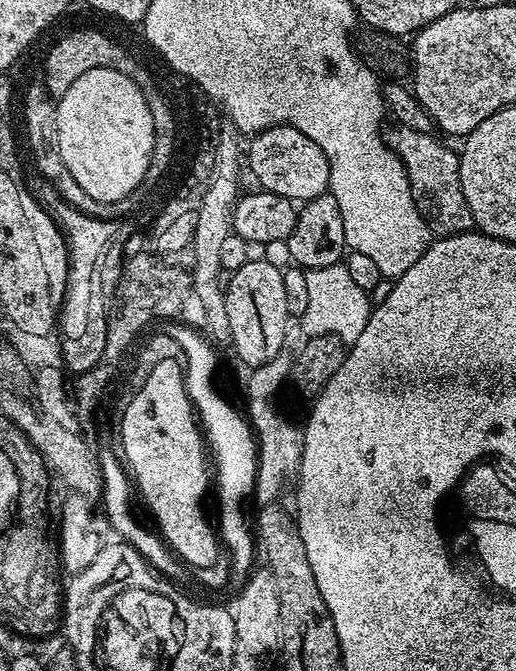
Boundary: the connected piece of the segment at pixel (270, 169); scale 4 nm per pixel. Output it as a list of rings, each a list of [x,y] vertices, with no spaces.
[[[280,124],[257,133],[246,148],[246,166],[263,191],[293,202],[313,200],[329,191],[329,160],[316,142],[291,125]]]

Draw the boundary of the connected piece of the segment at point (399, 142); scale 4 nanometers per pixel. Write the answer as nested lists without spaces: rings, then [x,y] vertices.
[[[401,126],[393,129],[393,132],[389,131],[386,136],[388,146],[396,151],[404,164],[416,209],[420,211],[428,227],[437,237],[457,236],[463,232],[473,231],[470,206],[466,206],[466,194],[462,194],[460,158],[457,149],[447,148],[443,144],[445,141],[432,132],[419,132]]]

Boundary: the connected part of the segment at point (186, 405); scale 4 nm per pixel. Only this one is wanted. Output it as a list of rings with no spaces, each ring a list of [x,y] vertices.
[[[177,360],[160,362],[155,366],[146,382],[136,389],[132,401],[124,408],[119,424],[120,440],[124,443],[122,456],[134,477],[139,495],[141,492],[148,503],[147,511],[154,518],[160,519],[160,524],[164,524],[164,532],[172,536],[172,544],[176,544],[176,548],[180,548],[188,560],[196,560],[197,566],[208,564],[208,560],[212,560],[212,536],[208,536],[208,528],[204,528],[204,495],[208,488],[210,492],[210,460],[206,455],[206,437],[202,425],[192,406],[192,399],[188,397],[186,372]]]

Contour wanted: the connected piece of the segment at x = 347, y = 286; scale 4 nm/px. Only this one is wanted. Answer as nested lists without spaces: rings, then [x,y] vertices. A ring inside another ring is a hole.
[[[344,262],[307,269],[306,295],[306,314],[298,320],[304,327],[305,337],[336,335],[345,346],[358,342],[358,334],[366,330],[366,322],[372,317],[374,304],[369,293],[350,278]]]

